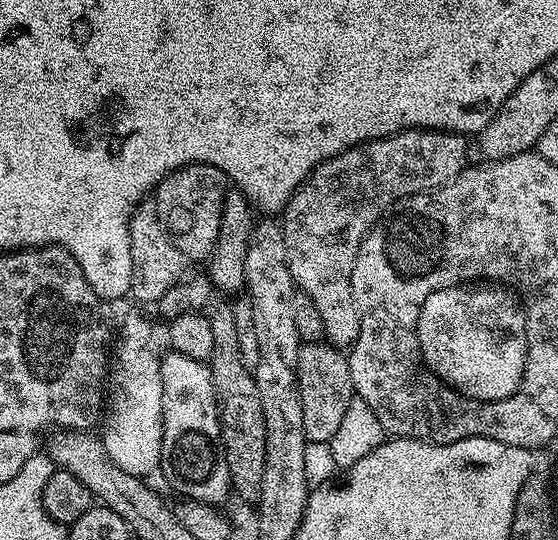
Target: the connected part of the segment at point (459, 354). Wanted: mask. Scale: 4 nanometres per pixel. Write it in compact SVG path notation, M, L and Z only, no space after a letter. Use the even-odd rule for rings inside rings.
M499 283L454 285L445 291L433 291L419 309L415 330L423 352L423 362L451 389L475 401L500 401L517 387L525 371L527 358L527 317L512 290Z

